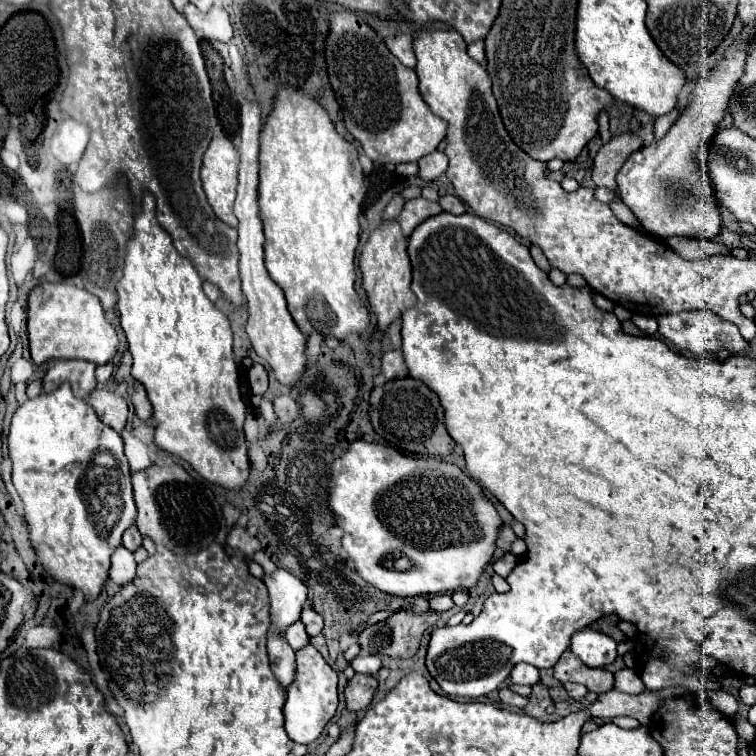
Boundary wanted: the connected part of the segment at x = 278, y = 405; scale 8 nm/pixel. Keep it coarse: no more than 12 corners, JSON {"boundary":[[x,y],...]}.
{"boundary":[[292,395],[274,399],[274,413],[280,425],[288,425],[298,415]]}

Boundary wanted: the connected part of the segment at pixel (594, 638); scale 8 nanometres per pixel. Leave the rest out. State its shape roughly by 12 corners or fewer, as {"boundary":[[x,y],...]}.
{"boundary":[[590,627],[570,649],[588,667],[616,659],[616,641]]}

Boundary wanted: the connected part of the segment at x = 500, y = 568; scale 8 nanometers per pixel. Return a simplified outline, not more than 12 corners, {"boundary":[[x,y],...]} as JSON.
{"boundary":[[504,553],[494,563],[494,571],[502,577],[516,567],[516,555]]}

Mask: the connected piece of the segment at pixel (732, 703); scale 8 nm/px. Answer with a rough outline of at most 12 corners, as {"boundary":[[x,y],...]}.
{"boundary":[[708,691],[712,705],[726,717],[738,713],[738,699],[730,693]]}

